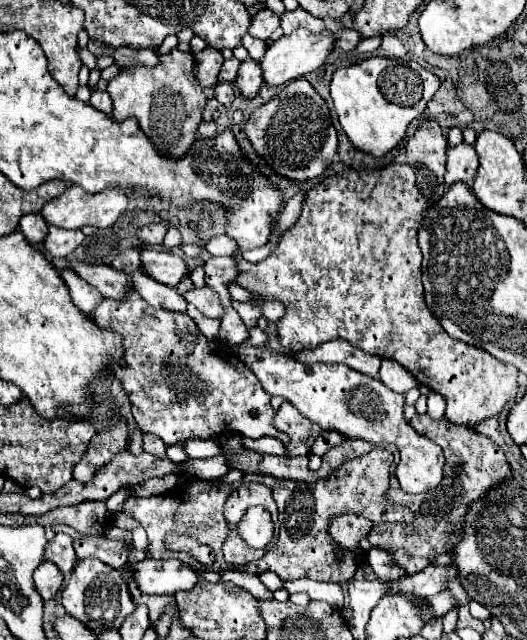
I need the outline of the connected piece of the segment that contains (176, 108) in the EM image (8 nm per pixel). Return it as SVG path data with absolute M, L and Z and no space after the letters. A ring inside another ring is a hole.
M174 48L168 56L158 54L158 58L160 64L156 68L126 68L126 72L108 82L108 94L114 102L112 118L116 122L134 118L154 148L160 154L176 160L186 156L186 152L196 142L196 132L202 122L202 112L208 98L194 76L194 58L190 52L184 54Z

